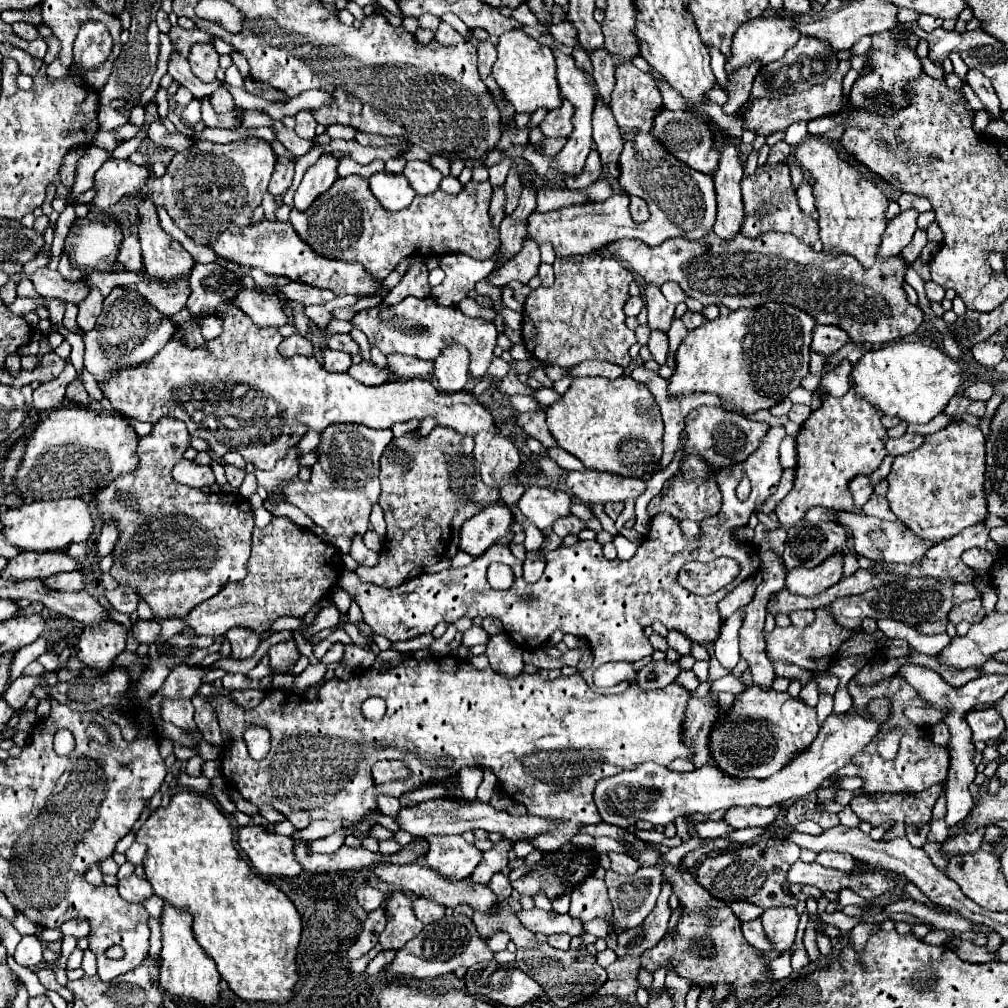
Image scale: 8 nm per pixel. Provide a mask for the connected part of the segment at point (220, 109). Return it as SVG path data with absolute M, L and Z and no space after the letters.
M222 83L214 93L212 93L212 107L216 113L226 113L226 111L232 111L236 105L234 105L234 97L232 93L228 91L226 83Z

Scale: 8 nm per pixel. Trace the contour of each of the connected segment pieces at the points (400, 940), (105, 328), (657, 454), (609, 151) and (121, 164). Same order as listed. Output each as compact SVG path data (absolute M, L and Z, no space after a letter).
M396 891L388 899L384 899L382 909L386 911L386 927L380 933L382 951L390 951L390 949L396 951L396 949L404 947L424 927L412 911L412 899L400 891Z
M114 287L104 299L104 309L96 321L96 327L84 335L84 367L96 381L104 381L108 373L118 373L120 369L140 365L142 361L152 361L152 357L172 339L172 335L174 323L166 315L152 309L152 305L148 305L140 295Z
M574 377L568 391L546 407L546 425L558 447L578 457L588 469L642 477L662 457L664 423L650 389L628 377Z
M598 99L596 107L594 107L594 115L592 115L592 127L594 127L594 143L598 147L598 153L602 157L602 163L614 163L618 165L618 157L622 153L624 147L624 139L620 135L618 123L612 117L612 111L608 105L602 103L602 99Z
M108 159L94 175L94 199L92 199L92 209L100 211L110 211L124 195L138 193L150 171L144 165L134 165L126 159Z

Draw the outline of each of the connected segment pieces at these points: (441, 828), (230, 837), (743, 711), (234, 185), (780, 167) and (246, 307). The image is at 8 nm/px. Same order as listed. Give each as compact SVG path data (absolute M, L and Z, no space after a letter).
M430 799L424 803L416 803L414 807L402 807L400 813L394 817L396 825L414 835L414 837L430 837L430 835L462 835L464 831L476 831L484 829L488 833L496 831L502 833L510 841L528 841L532 837L538 837L540 833L548 833L552 829L552 821L532 815L510 815L506 811L496 811L490 803L480 803L478 799L472 803L458 803L458 801L442 801L442 799Z
M180 791L170 799L168 807L158 807L150 813L150 817L136 831L136 841L148 847L144 871L154 893L194 917L194 937L206 955L214 959L228 987L238 997L250 1001L288 1001L292 987L298 981L294 959L302 933L302 921L292 901L272 883L258 879L250 865L240 857L234 845L234 829L228 815L224 815L206 795L196 791Z
M758 685L746 689L728 715L720 709L720 727L714 727L710 735L710 753L716 765L732 777L756 777L766 779L790 763L796 753L806 749L820 731L816 719L816 707L806 705L800 697L780 693L774 689L762 689Z
M246 139L236 143L212 143L212 141L196 141L190 149L184 153L176 153L170 165L166 167L166 175L160 179L154 179L152 185L152 201L154 205L164 205L168 215L174 219L174 223L192 237L198 245L206 245L208 241L216 239L228 225L248 225L252 219L252 211L260 205L262 195L266 193L266 187L270 183L270 175L276 167L276 153L272 145L264 139Z
M778 163L778 165L764 165L758 167L754 175L742 179L742 201L744 201L744 223L742 223L742 233L746 237L758 237L760 233L766 231L780 231L780 233L792 233L800 237L804 243L814 245L818 239L820 227L810 215L804 215L802 209L798 207L796 191L790 183L790 171L788 165Z
M242 289L232 299L232 303L260 327L278 329L290 323L290 317L284 313L284 303L278 299L278 295L270 295L260 289Z

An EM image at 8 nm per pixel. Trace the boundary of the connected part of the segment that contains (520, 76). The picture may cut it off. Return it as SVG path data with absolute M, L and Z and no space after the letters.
M510 29L498 37L498 59L492 67L492 75L500 85L504 97L514 105L516 113L534 113L538 107L556 109L562 105L556 81L556 61L548 45L538 43L534 37L526 35L522 29Z

